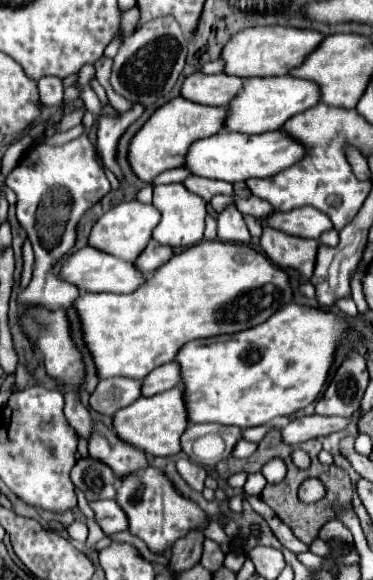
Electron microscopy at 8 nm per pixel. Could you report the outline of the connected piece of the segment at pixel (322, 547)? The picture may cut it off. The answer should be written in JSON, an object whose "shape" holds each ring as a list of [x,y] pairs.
{"shape":[[[320,538],[315,539],[309,546],[309,550],[319,556],[326,557],[333,555],[333,551],[328,543]]]}

